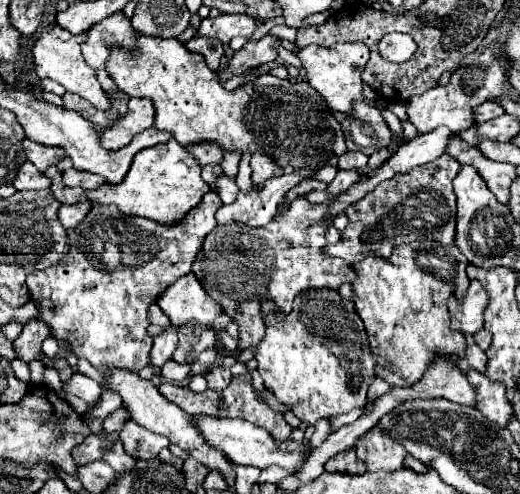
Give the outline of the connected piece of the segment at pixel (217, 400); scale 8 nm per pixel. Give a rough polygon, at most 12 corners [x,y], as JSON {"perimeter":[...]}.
{"perimeter":[[251,376],[225,390],[193,392],[161,382],[159,392],[189,414],[245,418],[279,440],[293,428],[259,400]]}

